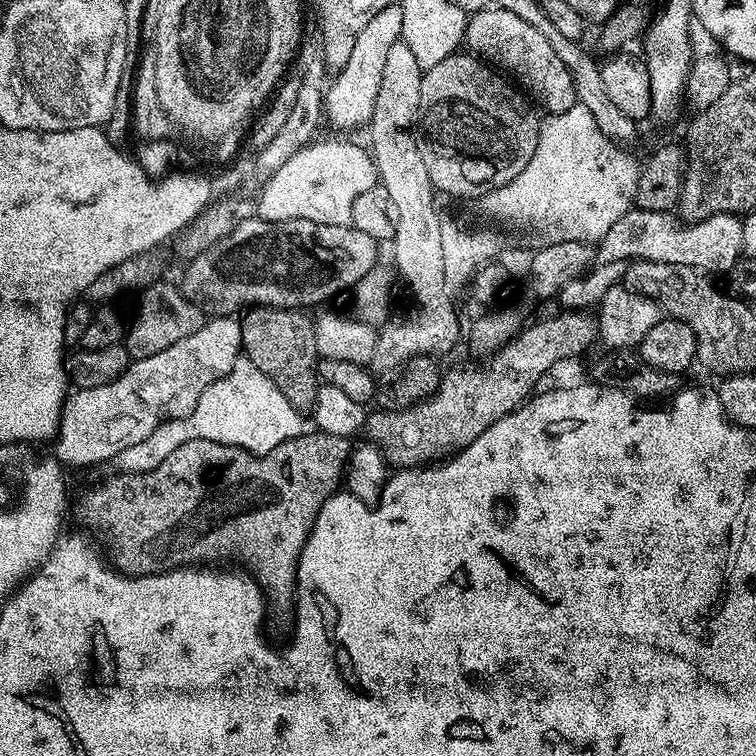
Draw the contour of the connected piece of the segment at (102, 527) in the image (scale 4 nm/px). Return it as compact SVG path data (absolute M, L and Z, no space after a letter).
M319 430L305 431L303 436L290 438L282 442L274 450L270 450L264 456L256 456L244 448L235 448L232 444L222 442L210 442L209 440L195 440L186 442L162 462L162 466L154 466L154 470L149 472L120 472L112 476L109 480L101 482L97 488L92 488L80 500L80 505L75 505L74 512L80 515L80 520L88 528L97 528L104 535L104 540L108 543L106 556L111 567L125 576L153 576L155 572L168 572L171 568L186 568L189 566L208 566L212 560L237 560L249 573L254 574L254 579L264 593L264 599L269 605L272 604L278 611L284 612L293 607L294 593L296 591L296 567L300 561L300 555L306 544L306 538L316 521L318 510L324 501L341 487L346 476L348 458L352 455L353 445L349 437L326 434Z

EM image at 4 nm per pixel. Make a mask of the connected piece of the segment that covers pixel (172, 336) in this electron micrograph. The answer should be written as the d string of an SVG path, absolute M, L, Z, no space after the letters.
M157 282L139 293L137 300L140 301L136 304L136 313L127 321L122 343L132 360L141 360L159 354L160 351L174 346L174 342L194 334L194 330L204 325L206 316L202 309L187 300L175 283L164 283Z

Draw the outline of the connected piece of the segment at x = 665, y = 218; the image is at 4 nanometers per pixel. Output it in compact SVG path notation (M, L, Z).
M633 207L598 242L598 256L601 261L653 260L654 262L674 262L690 266L705 274L712 272L731 273L736 261L741 259L744 243L744 225L739 215L723 212L705 220L681 222L667 212L651 212L645 208Z

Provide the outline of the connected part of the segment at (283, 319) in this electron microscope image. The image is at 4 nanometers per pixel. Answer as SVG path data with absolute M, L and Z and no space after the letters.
M290 308L247 309L240 320L240 347L247 359L253 360L286 394L286 402L294 406L301 414L307 413L316 405L316 395L322 383L316 375L316 367L321 360L318 346L314 346L313 321L307 320L305 313Z

